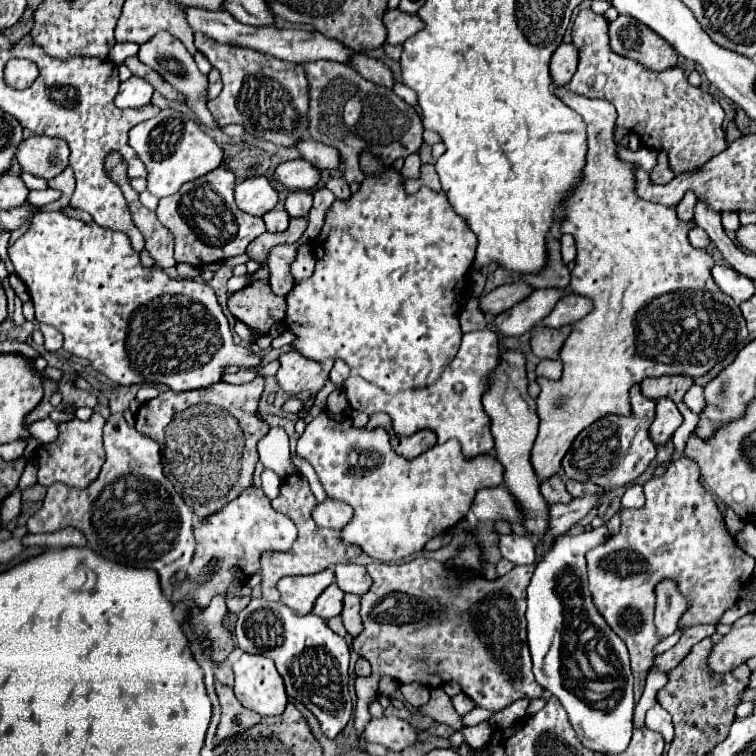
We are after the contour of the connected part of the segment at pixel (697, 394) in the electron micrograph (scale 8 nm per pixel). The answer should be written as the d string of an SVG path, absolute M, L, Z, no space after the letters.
M692 386L692 388L684 394L684 404L686 404L692 412L700 414L702 408L704 408L704 392L702 392L702 386Z

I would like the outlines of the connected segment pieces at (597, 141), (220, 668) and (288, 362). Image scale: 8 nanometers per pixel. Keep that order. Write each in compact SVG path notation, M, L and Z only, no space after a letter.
M556 86L554 90L566 106L582 116L588 134L586 166L580 182L562 202L564 220L560 232L572 234L578 248L570 288L574 294L592 298L594 310L572 326L572 332L560 350L560 360L564 364L562 378L558 382L540 378L538 382L542 388L536 400L540 426L532 448L532 466L542 480L560 470L564 454L586 426L608 414L630 414L628 390L632 382L638 384L646 376L662 374L684 374L690 378L702 376L728 354L740 350L748 340L748 328L740 306L720 292L710 274L714 258L706 250L698 250L688 242L688 230L694 222L682 222L674 208L652 204L636 196L634 174L630 170L632 164L620 162L614 154L614 106L604 100L584 98L582 94L568 90L568 86Z
M226 660L218 665L215 669L214 676L216 680L232 687L234 683L234 674L231 662Z
M286 352L280 356L280 370L276 372L276 378L280 388L288 394L296 394L300 390L310 390L314 394L328 380L332 364L334 360L320 364L304 358L300 352Z

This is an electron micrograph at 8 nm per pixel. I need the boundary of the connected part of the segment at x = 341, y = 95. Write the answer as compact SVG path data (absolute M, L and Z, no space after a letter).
M320 60L304 64L310 82L310 134L314 140L338 148L342 156L344 178L352 182L362 182L366 174L360 168L360 154L370 152L382 160L384 168L396 158L406 158L420 150L422 146L422 120L418 112L398 98L390 88L368 82L356 70L346 64Z

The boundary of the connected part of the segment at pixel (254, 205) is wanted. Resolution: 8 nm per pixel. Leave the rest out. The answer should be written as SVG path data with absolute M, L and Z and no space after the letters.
M264 176L246 178L236 186L238 208L252 216L262 216L270 212L276 206L276 202L278 202L278 194Z

